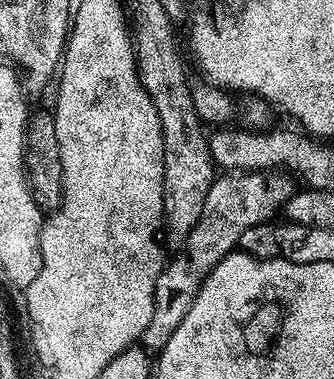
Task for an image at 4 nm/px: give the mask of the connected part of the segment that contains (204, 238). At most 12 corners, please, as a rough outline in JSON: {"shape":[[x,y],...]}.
{"shape":[[288,174],[214,178],[155,281],[140,346],[160,353],[211,269],[295,192]]}

